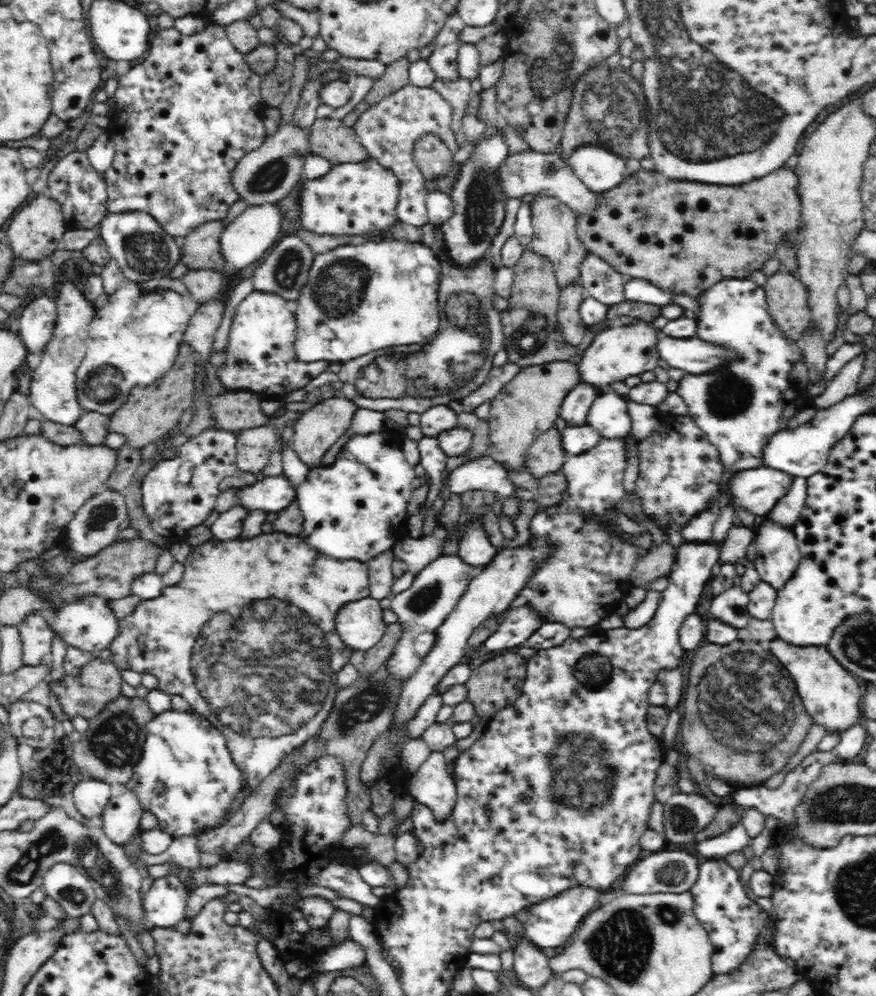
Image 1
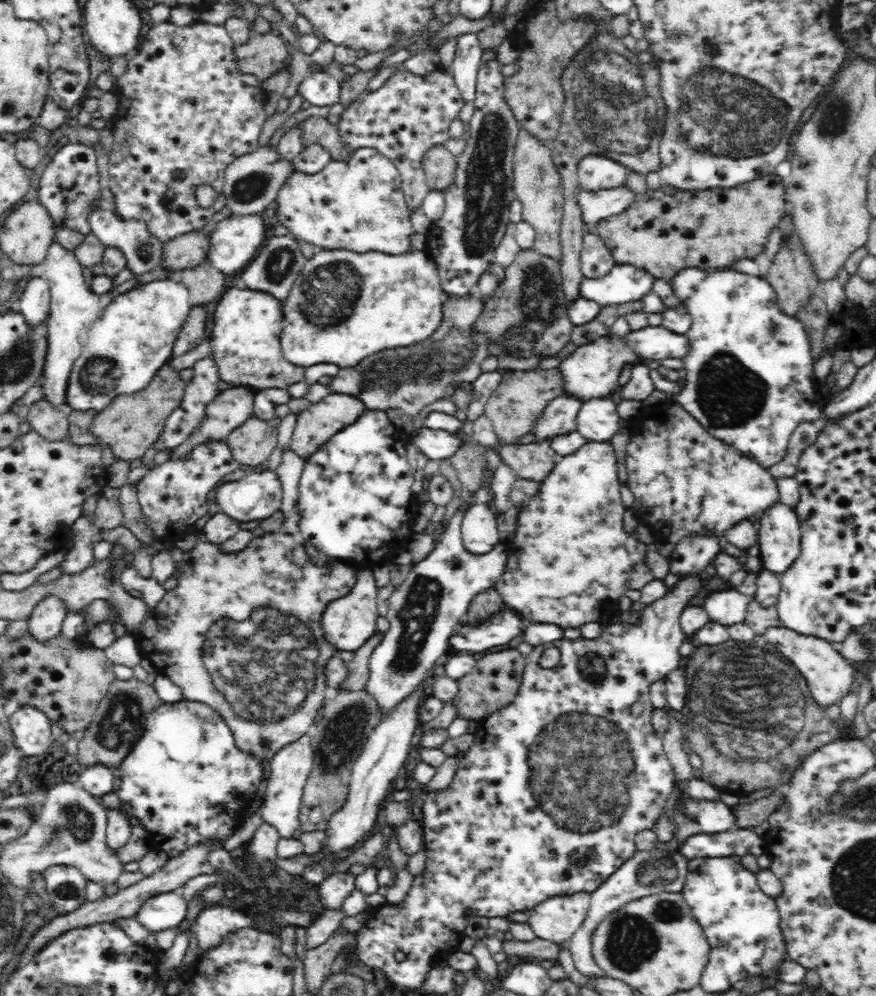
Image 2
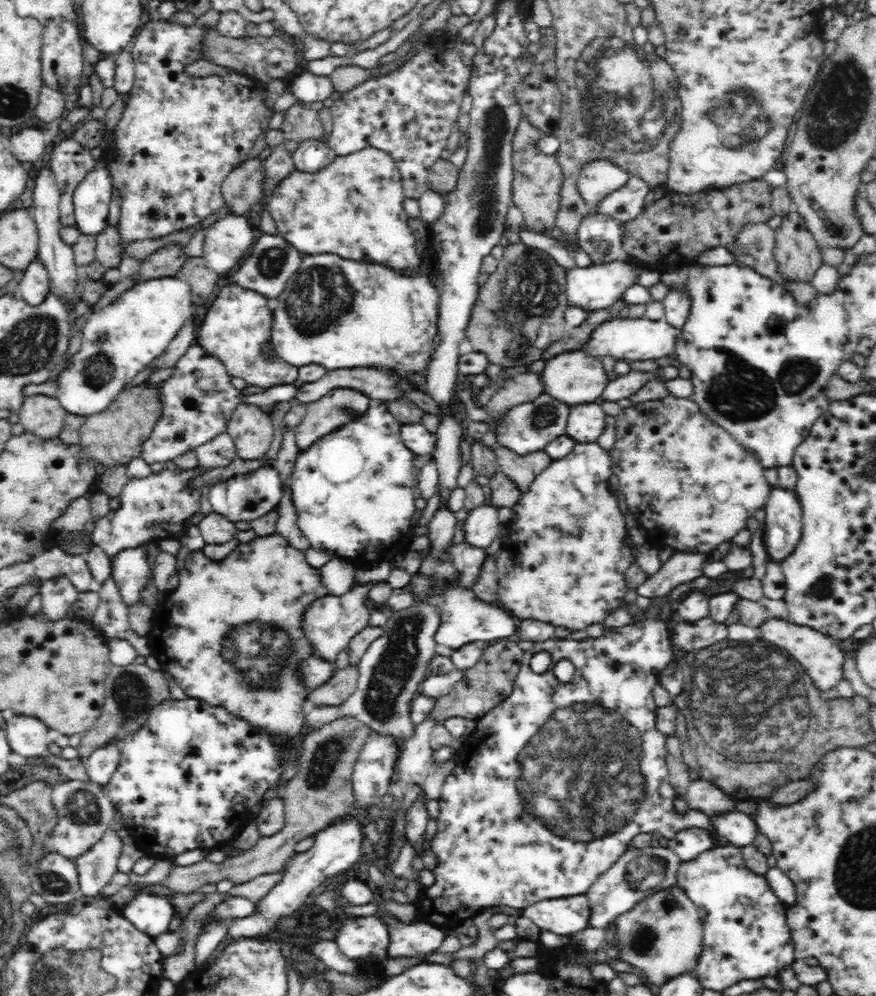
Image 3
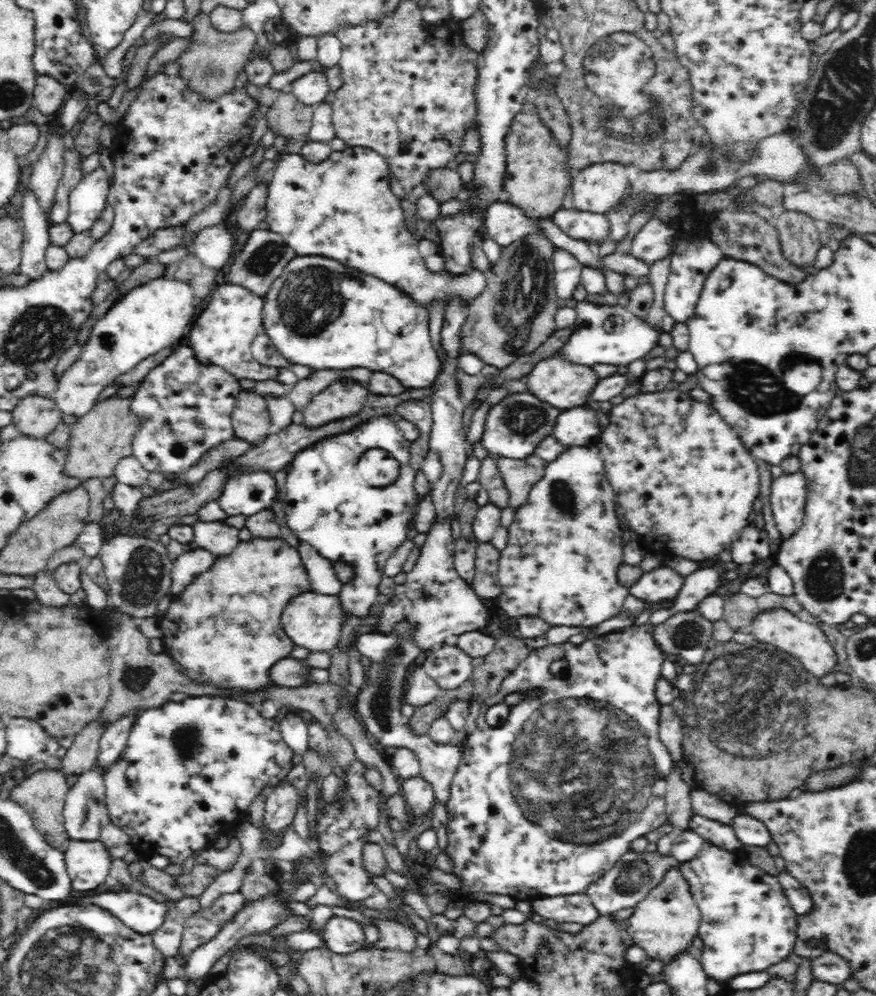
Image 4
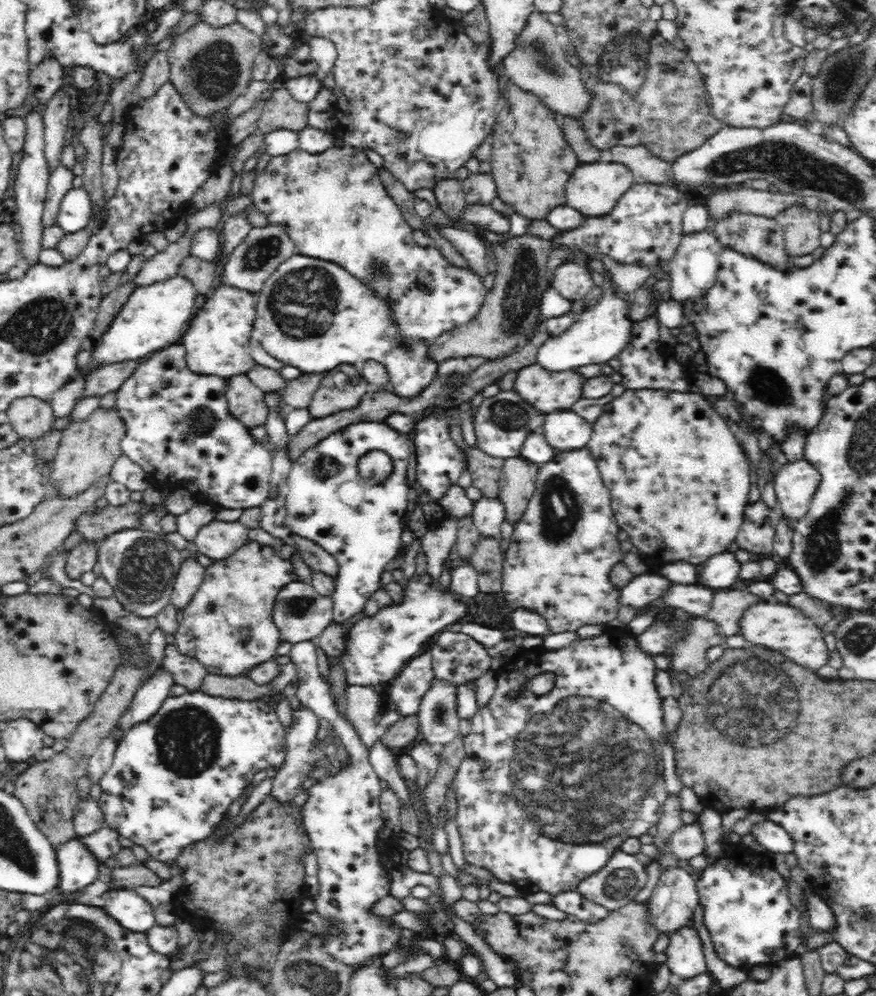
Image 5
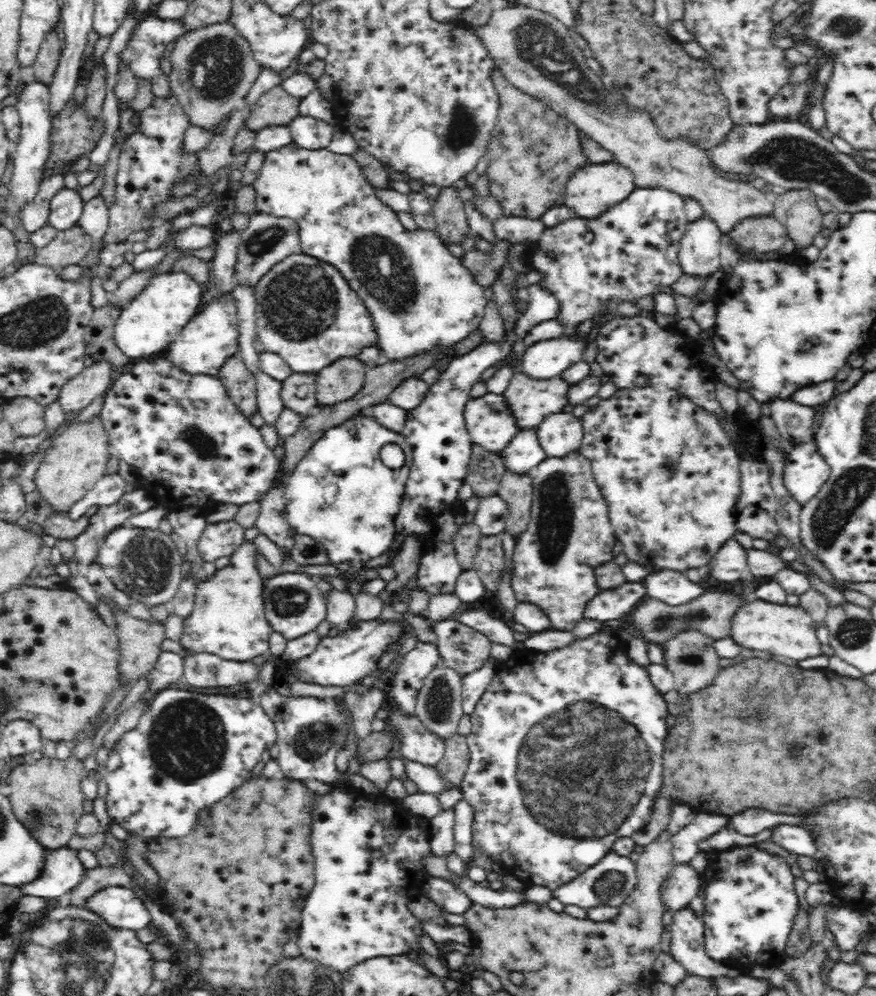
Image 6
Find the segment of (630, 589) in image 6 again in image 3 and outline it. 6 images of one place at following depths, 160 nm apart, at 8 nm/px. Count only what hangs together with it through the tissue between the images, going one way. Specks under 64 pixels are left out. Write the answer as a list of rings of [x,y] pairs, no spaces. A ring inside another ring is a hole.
[[[674,553],[667,562],[641,584],[634,591],[644,598],[656,598],[670,595],[670,592],[678,586],[688,584],[703,575],[704,562],[710,560],[706,555],[694,555],[694,553]]]

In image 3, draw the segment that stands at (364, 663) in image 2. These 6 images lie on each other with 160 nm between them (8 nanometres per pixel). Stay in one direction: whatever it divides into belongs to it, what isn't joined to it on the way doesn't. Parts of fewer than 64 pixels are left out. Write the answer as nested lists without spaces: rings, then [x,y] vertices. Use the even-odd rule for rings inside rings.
[[[348,666],[340,671],[336,670],[324,684],[308,692],[307,707],[339,706],[356,690],[358,675],[356,666]]]

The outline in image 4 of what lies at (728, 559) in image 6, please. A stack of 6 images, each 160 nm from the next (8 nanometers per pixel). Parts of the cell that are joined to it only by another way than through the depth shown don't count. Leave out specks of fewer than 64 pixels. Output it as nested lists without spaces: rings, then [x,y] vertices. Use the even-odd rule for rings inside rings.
[[[708,566],[708,568],[696,570],[694,574],[684,578],[684,586],[682,586],[678,598],[674,599],[673,606],[654,611],[649,622],[656,626],[668,620],[676,612],[694,611],[694,604],[698,600],[702,600],[704,596],[712,594],[714,590],[718,590],[722,586],[724,574],[726,574],[726,568],[720,568],[720,566]]]

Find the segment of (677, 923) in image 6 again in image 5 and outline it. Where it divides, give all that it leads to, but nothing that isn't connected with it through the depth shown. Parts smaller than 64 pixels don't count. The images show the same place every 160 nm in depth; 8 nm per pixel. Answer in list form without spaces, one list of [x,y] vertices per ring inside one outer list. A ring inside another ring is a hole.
[[[692,924],[690,926],[682,926],[676,932],[669,934],[669,940],[669,945],[664,953],[668,957],[667,966],[671,969],[675,978],[686,980],[707,972],[707,963],[704,958],[704,944],[702,944],[702,938],[700,938],[698,930],[693,928]]]

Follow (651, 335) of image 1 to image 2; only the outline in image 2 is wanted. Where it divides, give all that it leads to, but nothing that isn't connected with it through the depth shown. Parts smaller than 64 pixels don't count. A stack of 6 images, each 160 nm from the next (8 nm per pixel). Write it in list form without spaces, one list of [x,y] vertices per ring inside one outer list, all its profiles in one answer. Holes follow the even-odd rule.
[[[609,334],[598,338],[596,342],[579,346],[557,366],[559,376],[563,380],[561,382],[562,394],[571,395],[573,398],[581,400],[582,403],[607,397],[618,386],[617,376],[626,361],[632,361],[635,365],[646,364],[650,370],[656,370],[660,366],[658,360],[647,360],[631,354],[631,350],[627,350],[623,344],[623,337]]]

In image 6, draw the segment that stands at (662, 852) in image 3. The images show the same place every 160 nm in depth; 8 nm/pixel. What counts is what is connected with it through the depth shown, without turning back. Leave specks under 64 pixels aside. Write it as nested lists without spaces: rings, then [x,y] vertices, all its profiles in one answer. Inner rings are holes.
[[[610,850],[604,858],[580,873],[580,876],[572,877],[566,884],[554,889],[553,897],[564,906],[578,906],[585,910],[602,905],[620,907],[634,890],[636,879],[635,864],[628,857],[618,856]]]

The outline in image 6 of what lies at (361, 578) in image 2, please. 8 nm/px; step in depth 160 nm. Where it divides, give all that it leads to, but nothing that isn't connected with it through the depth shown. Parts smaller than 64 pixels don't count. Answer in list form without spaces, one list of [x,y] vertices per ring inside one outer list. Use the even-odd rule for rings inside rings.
[[[282,572],[263,579],[265,617],[273,630],[282,634],[286,640],[309,633],[327,618],[326,599],[322,598],[315,580],[310,575],[300,572]]]

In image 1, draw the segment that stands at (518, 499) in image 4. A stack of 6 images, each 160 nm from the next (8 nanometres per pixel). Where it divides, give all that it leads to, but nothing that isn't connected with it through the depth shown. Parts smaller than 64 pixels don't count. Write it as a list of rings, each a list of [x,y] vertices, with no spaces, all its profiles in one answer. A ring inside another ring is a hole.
[[[553,427],[541,437],[524,454],[523,468],[525,472],[540,479],[551,473],[559,473],[567,455],[562,449],[561,433]]]

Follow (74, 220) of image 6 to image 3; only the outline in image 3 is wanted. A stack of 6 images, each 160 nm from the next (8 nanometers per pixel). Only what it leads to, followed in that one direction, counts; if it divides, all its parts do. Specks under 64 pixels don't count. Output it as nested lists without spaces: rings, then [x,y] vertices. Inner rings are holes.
[[[98,161],[76,185],[72,195],[75,228],[86,235],[97,235],[108,226],[108,206],[112,200],[112,175],[108,165]]]

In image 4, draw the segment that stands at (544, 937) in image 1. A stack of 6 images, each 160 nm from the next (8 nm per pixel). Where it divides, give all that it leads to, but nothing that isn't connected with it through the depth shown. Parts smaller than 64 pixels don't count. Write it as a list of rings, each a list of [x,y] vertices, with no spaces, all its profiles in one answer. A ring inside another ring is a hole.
[[[585,893],[546,896],[532,899],[534,913],[557,923],[578,923],[588,926],[602,914]]]

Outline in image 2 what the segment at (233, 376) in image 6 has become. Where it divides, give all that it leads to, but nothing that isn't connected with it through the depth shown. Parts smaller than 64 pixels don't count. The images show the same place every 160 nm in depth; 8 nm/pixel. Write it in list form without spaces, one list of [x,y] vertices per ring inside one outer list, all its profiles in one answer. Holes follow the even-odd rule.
[[[253,414],[228,434],[224,442],[240,465],[256,467],[267,463],[278,442],[277,430],[272,424]]]

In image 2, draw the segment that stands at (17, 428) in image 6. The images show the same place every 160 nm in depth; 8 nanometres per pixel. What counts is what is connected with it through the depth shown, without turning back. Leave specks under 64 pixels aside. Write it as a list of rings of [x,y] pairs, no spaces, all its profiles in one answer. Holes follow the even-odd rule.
[[[42,398],[28,408],[28,425],[46,441],[65,441],[69,421],[67,410]]]

